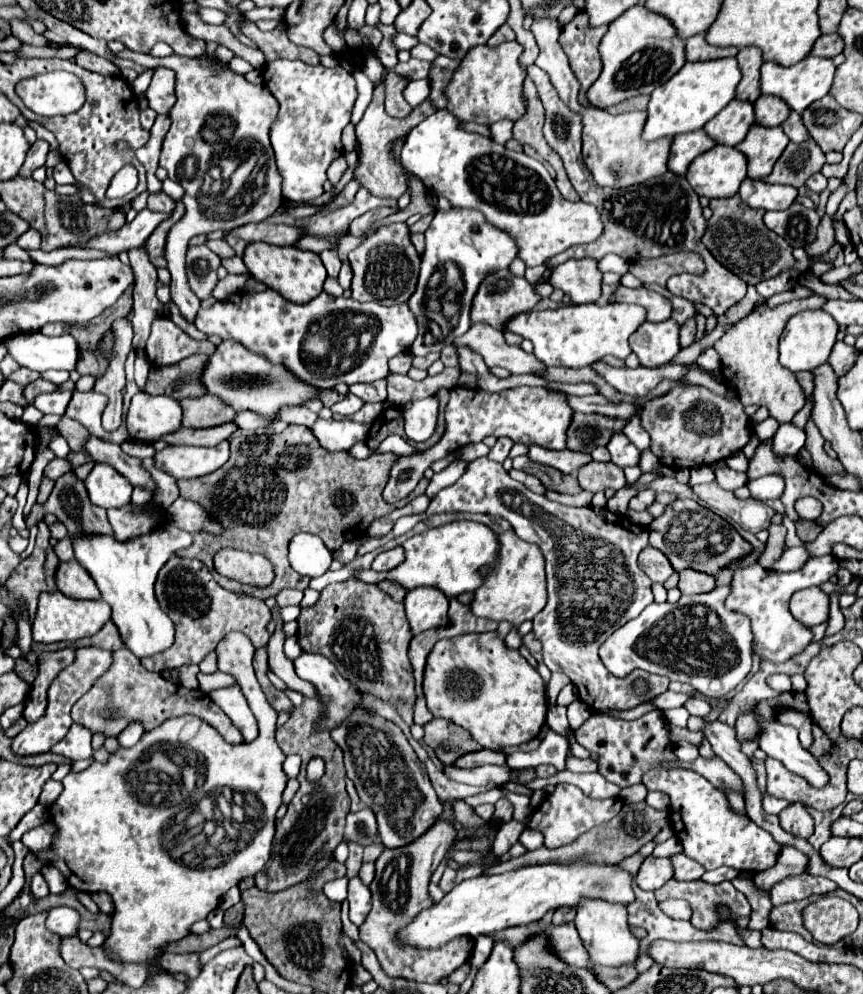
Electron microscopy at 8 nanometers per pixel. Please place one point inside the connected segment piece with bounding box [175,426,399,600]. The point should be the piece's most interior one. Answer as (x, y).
(274, 486)

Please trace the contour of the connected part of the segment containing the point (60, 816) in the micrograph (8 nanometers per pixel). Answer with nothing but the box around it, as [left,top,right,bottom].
[37,632,289,964]

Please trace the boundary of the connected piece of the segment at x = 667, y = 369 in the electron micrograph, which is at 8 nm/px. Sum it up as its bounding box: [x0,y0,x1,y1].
[591,360,687,396]

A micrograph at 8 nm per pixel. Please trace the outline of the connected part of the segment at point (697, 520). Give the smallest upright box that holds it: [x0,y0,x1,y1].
[649,500,753,574]

